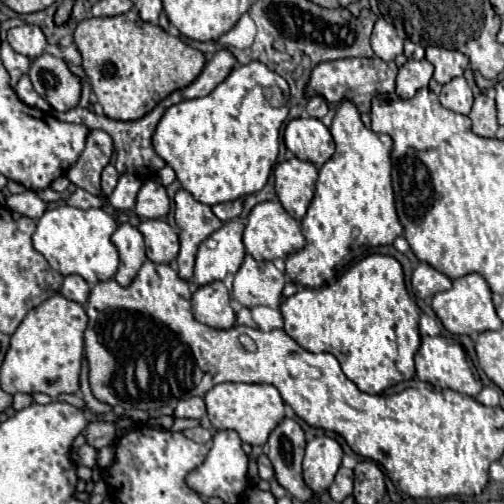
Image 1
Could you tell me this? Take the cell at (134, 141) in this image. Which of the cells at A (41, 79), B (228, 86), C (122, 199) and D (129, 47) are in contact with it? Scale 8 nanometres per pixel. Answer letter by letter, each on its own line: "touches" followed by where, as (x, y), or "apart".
A: touches (66, 109)
B: touches (155, 130)
C: touches (132, 173)
D: touches (138, 117)

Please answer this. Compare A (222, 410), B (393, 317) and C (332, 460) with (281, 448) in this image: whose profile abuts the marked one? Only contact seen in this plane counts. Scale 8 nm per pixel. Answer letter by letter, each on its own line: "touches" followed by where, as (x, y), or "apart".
A: touches (273, 429)
B: apart
C: touches (302, 474)

